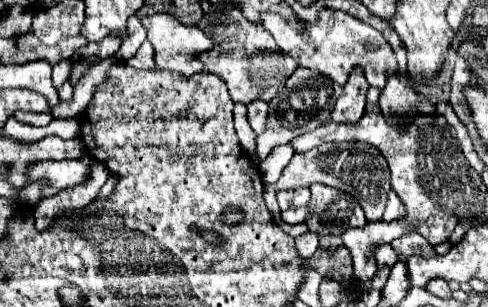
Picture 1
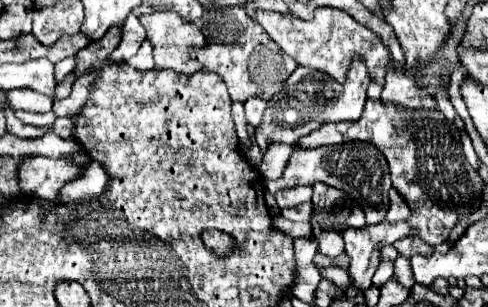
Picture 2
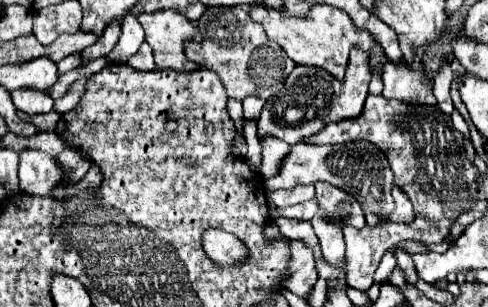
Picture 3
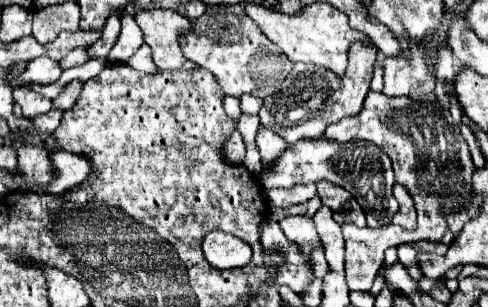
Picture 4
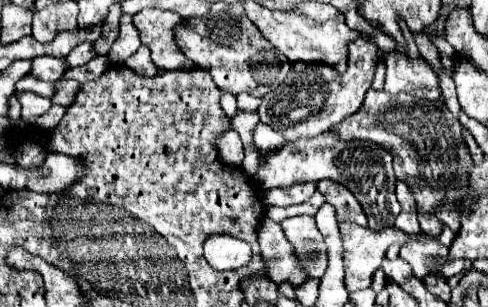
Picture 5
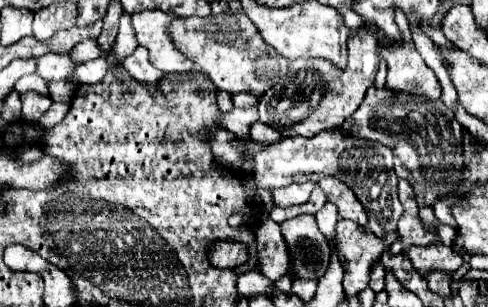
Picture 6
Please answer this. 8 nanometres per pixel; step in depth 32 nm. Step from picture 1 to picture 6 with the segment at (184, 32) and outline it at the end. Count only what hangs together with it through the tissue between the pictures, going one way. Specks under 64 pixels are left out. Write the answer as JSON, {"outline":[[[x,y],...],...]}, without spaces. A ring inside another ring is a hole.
{"outline":[[[144,10],[132,14],[132,28],[136,32],[136,40],[140,46],[144,46],[150,52],[150,64],[162,70],[164,74],[170,72],[186,72],[186,58],[182,52],[176,50],[172,44],[166,24],[174,16],[168,16],[168,12],[156,12],[156,10]]]}

